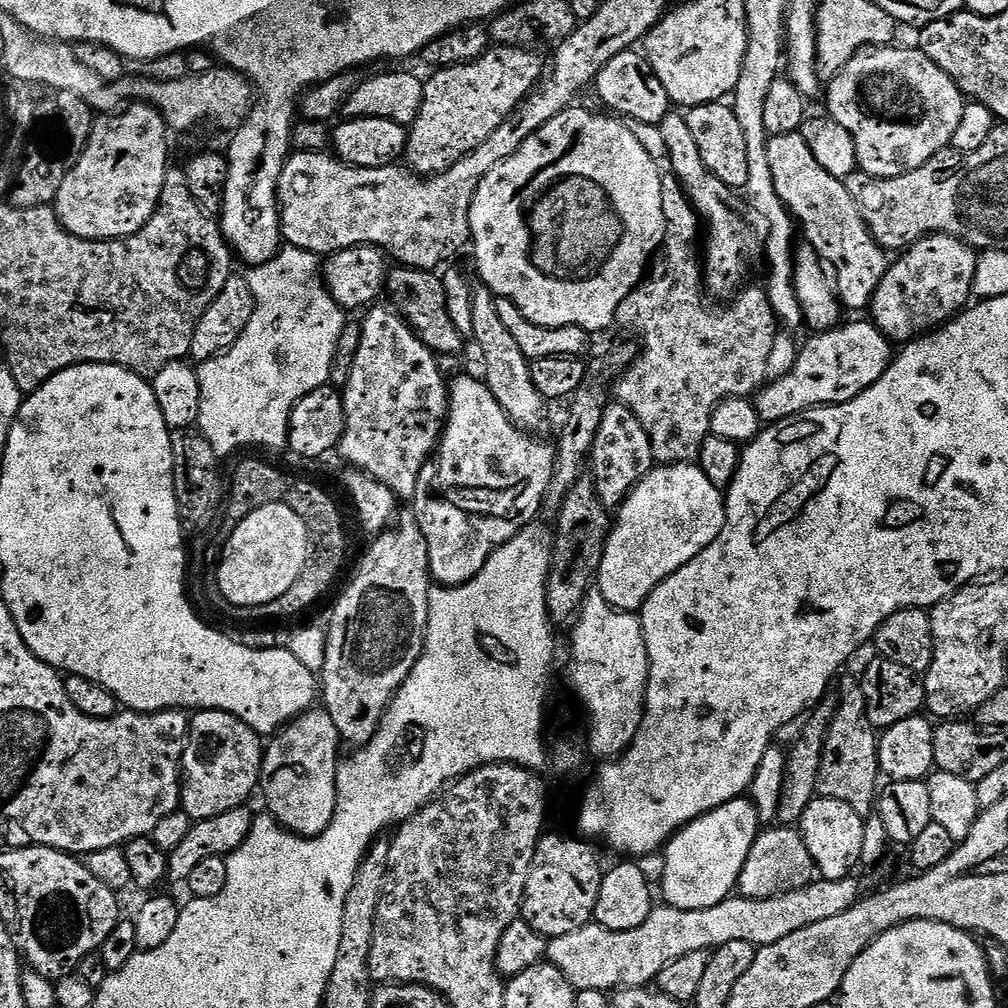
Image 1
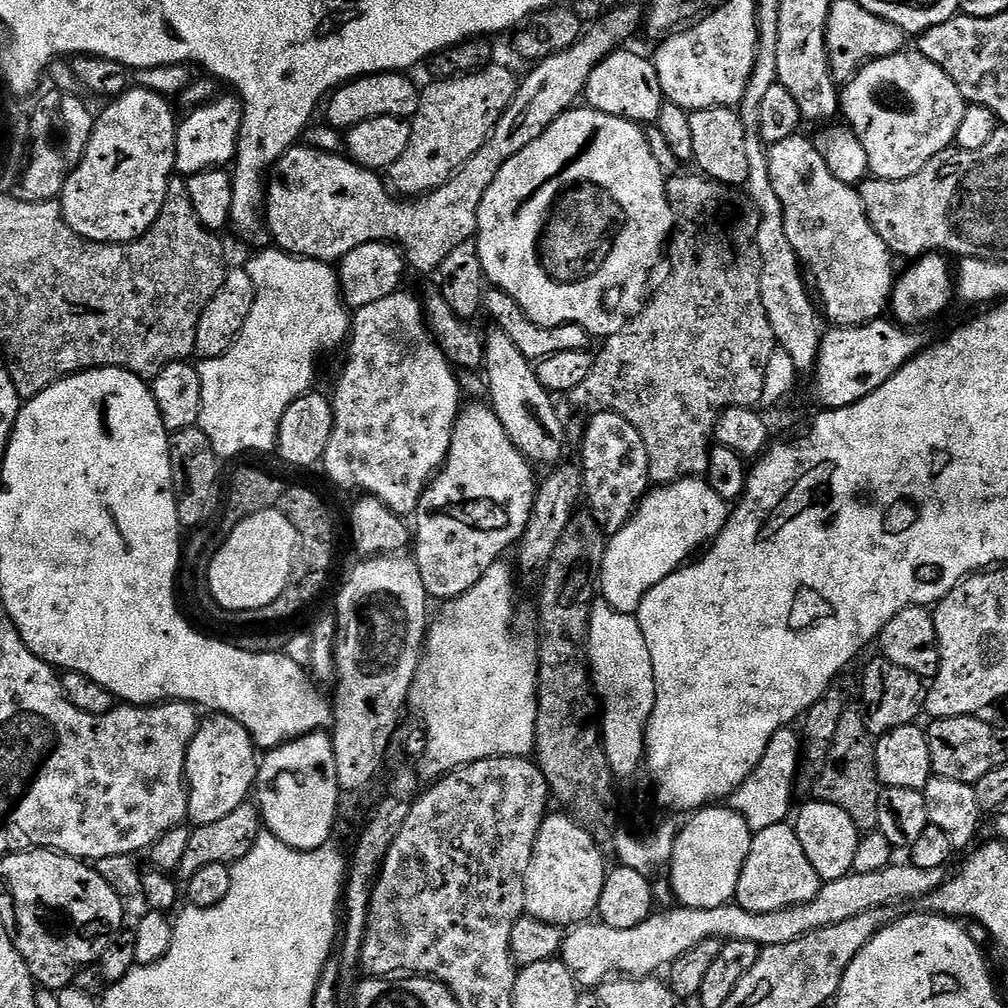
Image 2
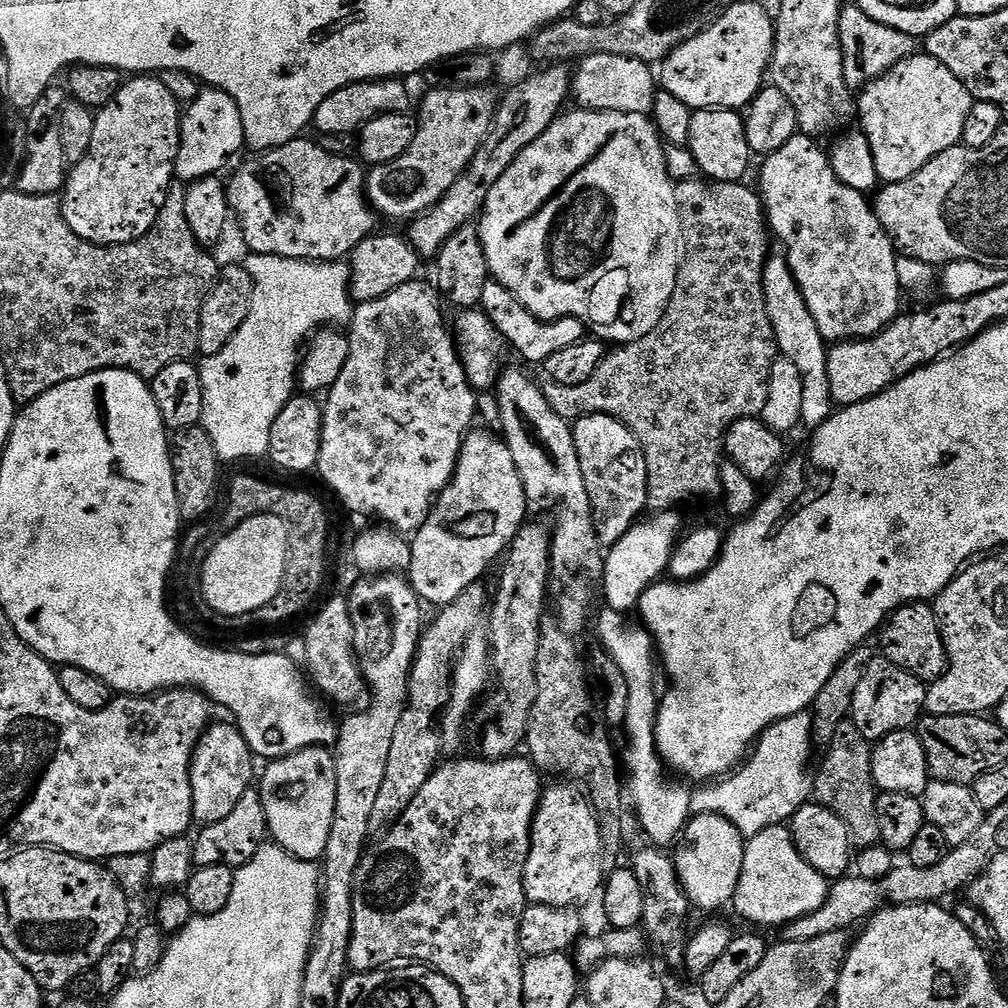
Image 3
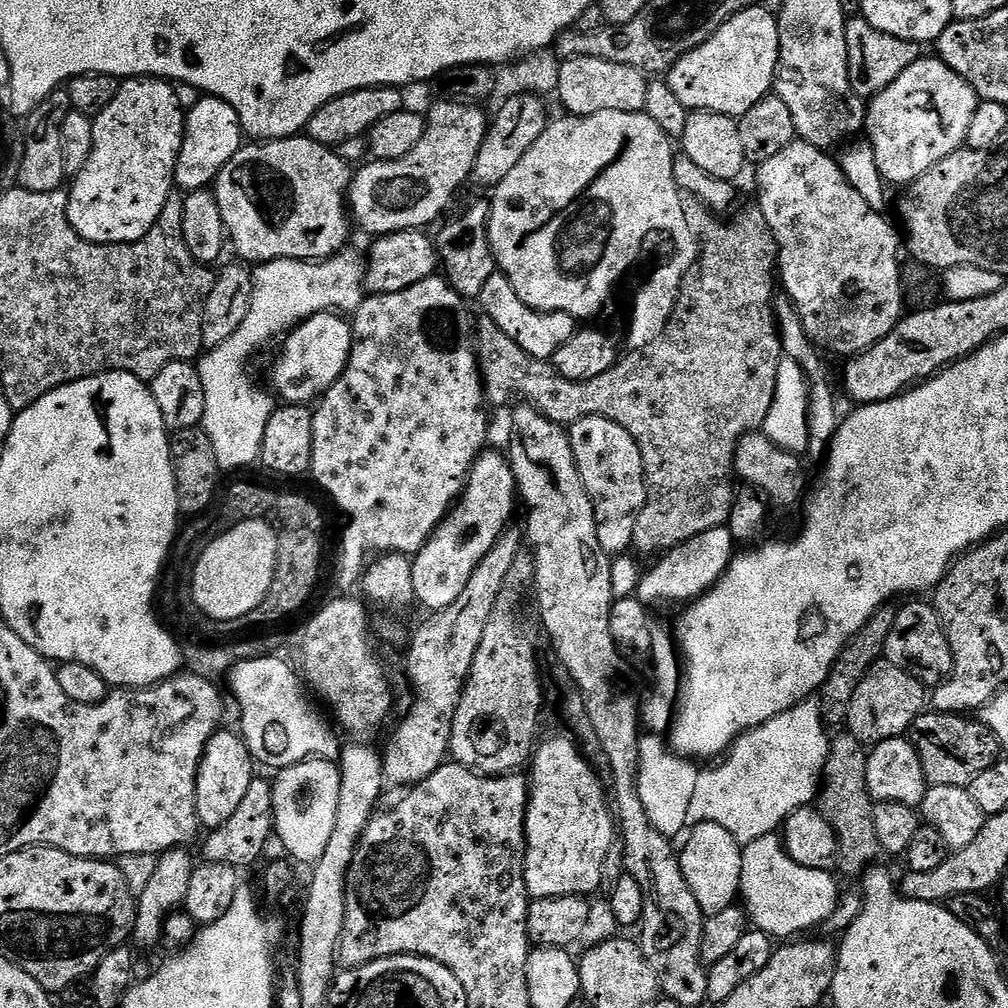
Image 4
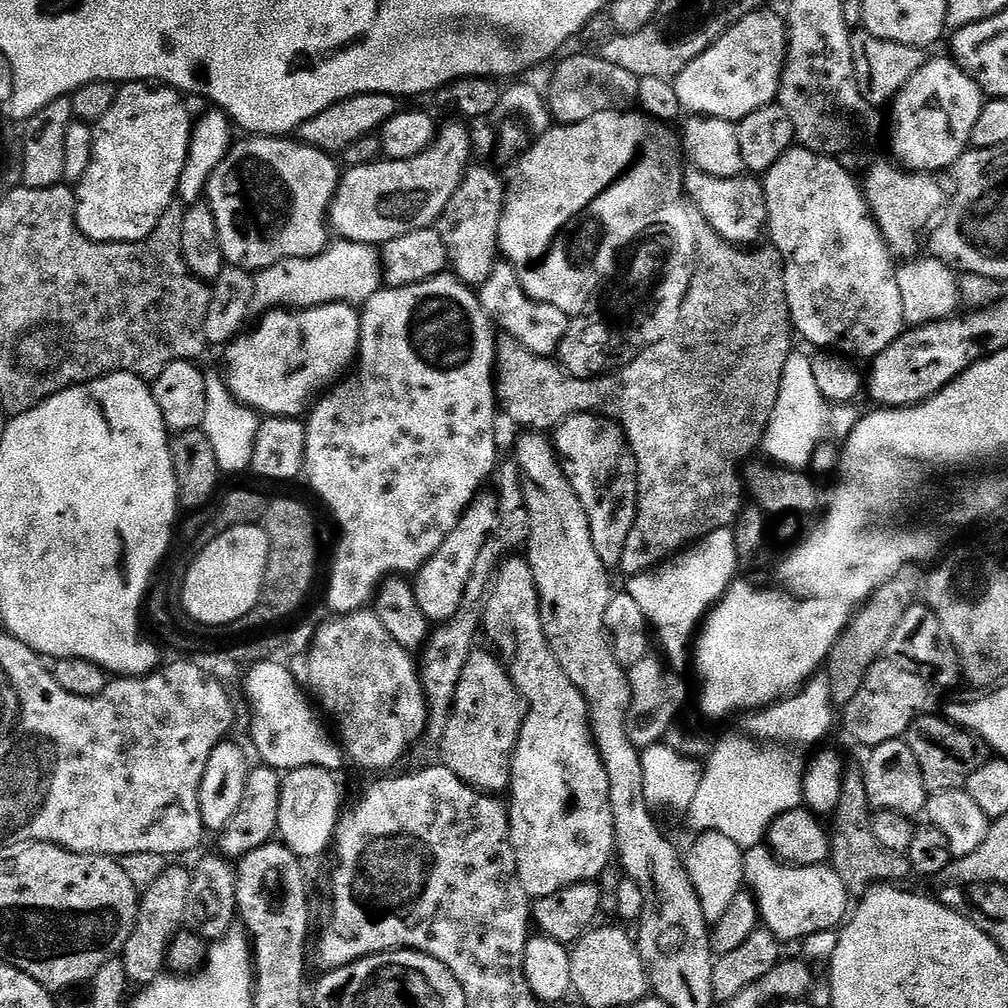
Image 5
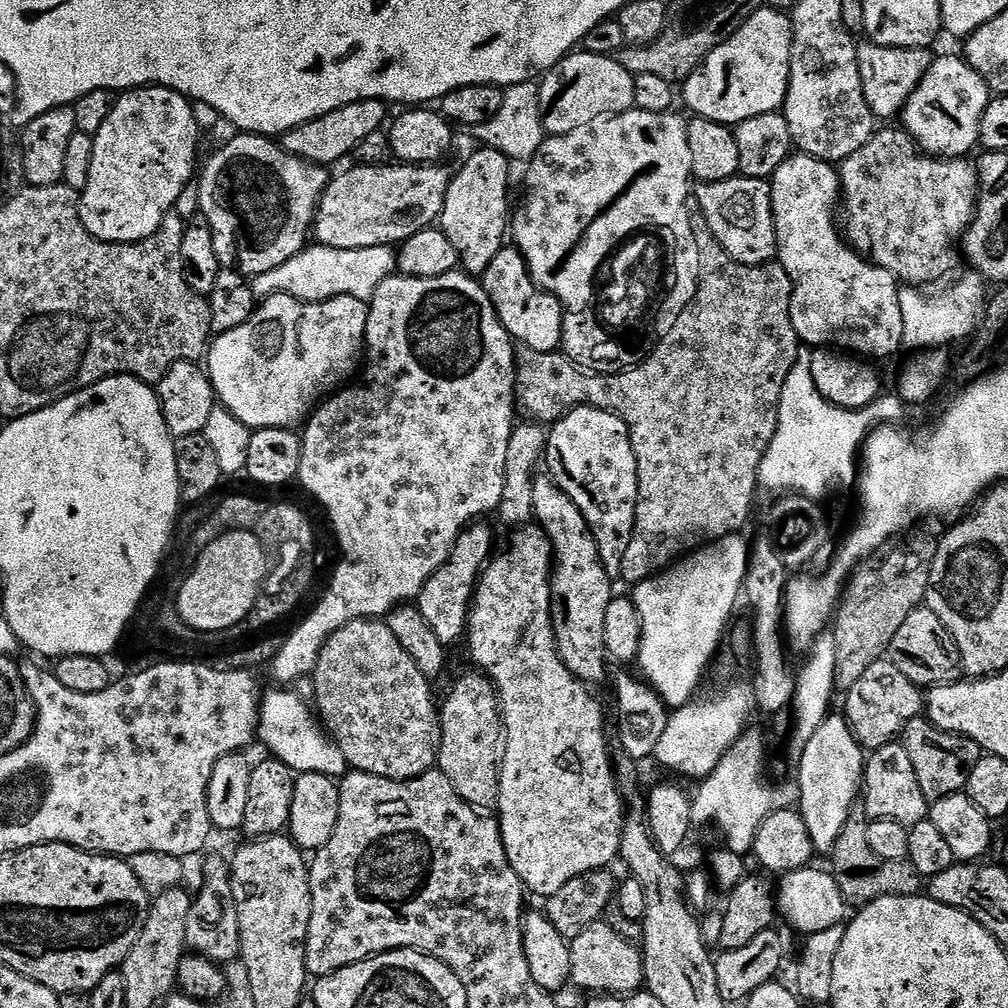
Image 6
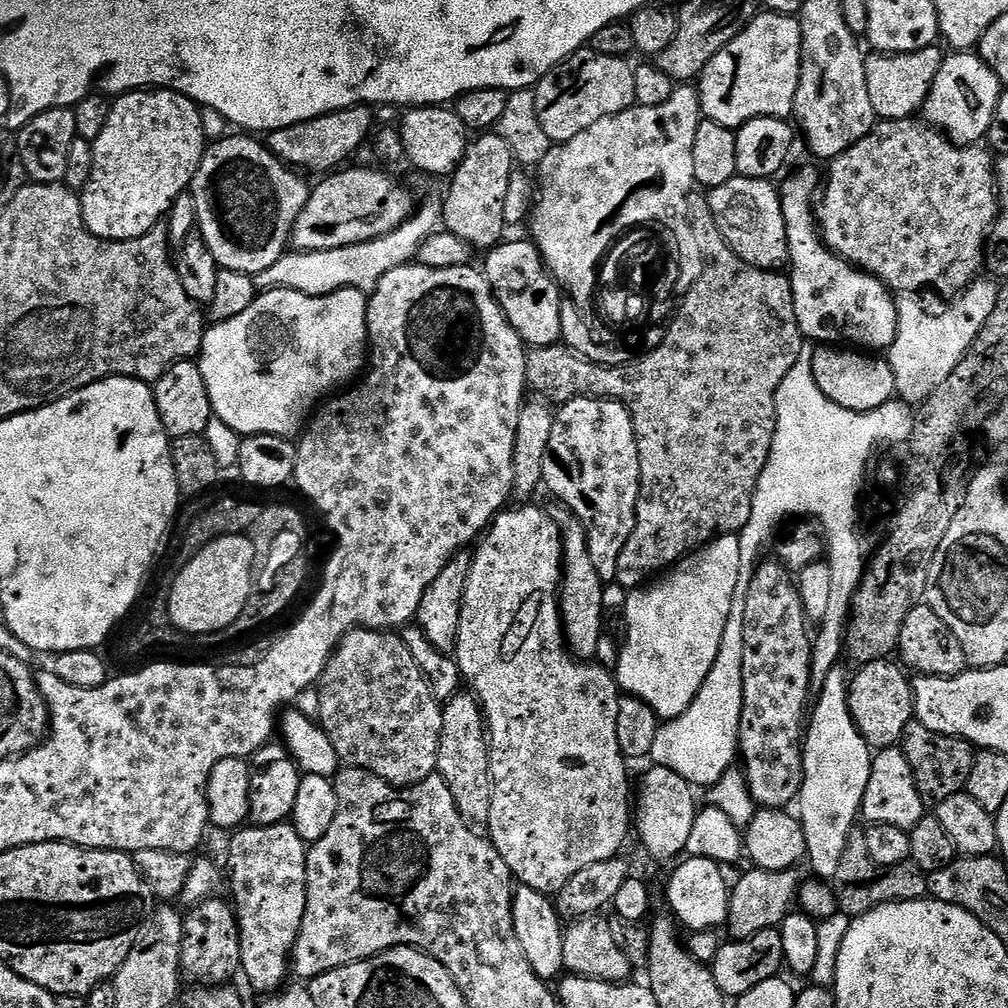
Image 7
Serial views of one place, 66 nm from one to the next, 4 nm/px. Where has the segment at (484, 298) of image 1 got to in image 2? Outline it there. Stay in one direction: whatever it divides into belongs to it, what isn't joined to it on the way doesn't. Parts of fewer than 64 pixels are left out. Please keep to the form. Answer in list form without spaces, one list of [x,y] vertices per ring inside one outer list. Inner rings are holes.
[[[495,326],[489,327],[489,332],[483,333],[484,341],[484,363],[483,371],[488,371],[488,396],[490,407],[496,412],[498,422],[502,422],[502,426],[506,430],[506,434],[510,434],[510,440],[518,446],[518,450],[527,460],[531,460],[533,465],[549,464],[555,466],[565,459],[564,444],[566,445],[566,424],[560,421],[560,416],[556,413],[556,404],[553,393],[548,392],[542,386],[542,382],[538,382],[536,370],[533,361],[526,358],[526,354],[522,354],[522,350],[518,350],[518,346],[514,346],[512,339],[506,335],[506,330]]]

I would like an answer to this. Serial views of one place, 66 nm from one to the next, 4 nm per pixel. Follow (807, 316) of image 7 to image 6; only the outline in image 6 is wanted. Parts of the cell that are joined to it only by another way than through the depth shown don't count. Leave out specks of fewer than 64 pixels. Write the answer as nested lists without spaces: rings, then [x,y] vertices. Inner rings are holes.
[[[793,154],[788,157],[782,166],[770,178],[772,186],[772,209],[774,210],[774,222],[776,223],[776,255],[778,262],[790,274],[792,283],[792,305],[790,306],[790,318],[794,322],[794,330],[800,335],[801,341],[813,349],[837,349],[848,354],[855,354],[860,358],[871,358],[884,360],[887,356],[895,354],[899,348],[905,347],[904,323],[902,322],[902,306],[898,306],[898,294],[900,288],[895,276],[891,276],[885,268],[878,268],[871,259],[865,258],[845,237],[838,227],[838,205],[842,200],[842,185],[837,165],[829,164],[826,160],[819,160],[813,156]]]

